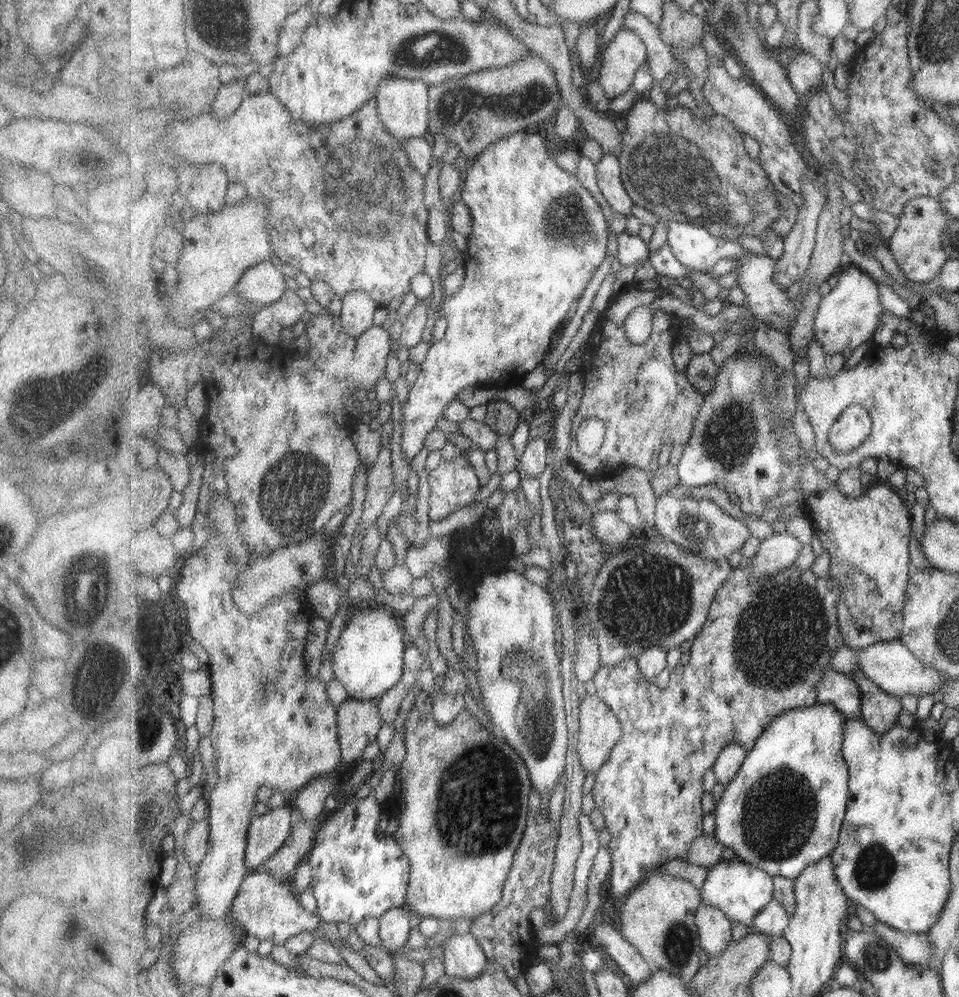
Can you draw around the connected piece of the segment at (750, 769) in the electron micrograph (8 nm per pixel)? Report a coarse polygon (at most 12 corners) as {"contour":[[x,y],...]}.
{"contour":[[848,718],[770,722],[713,814],[739,858],[797,879],[837,848]]}

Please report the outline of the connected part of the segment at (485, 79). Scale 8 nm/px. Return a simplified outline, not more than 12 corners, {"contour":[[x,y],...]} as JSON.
{"contour":[[535,54],[430,86],[430,131],[470,165],[562,106]]}

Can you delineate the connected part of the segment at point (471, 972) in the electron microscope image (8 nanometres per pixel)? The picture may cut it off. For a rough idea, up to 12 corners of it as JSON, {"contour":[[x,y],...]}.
{"contour":[[471,932],[443,944],[446,975],[479,978],[490,960]]}

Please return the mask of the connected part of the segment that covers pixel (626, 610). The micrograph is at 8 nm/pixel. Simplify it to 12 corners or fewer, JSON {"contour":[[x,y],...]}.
{"contour":[[656,535],[583,610],[601,666],[693,640],[733,569]]}

